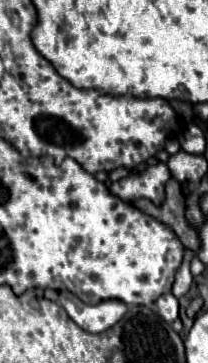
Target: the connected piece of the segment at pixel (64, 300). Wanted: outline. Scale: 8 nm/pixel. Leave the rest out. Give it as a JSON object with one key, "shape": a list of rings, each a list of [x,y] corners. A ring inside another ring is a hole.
{"shape":[[[69,291],[59,293],[59,305],[83,331],[89,333],[103,333],[105,329],[115,325],[127,311],[127,305],[123,301],[111,299],[111,301],[101,301],[97,305],[87,305]]]}

